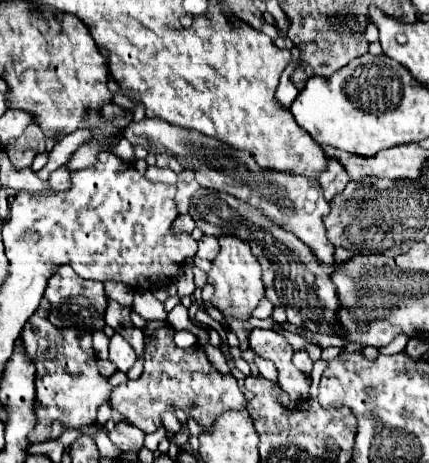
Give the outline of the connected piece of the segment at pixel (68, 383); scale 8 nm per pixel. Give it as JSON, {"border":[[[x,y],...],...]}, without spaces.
{"border":[[[41,301],[39,311],[27,321],[21,333],[25,353],[35,365],[35,415],[37,425],[29,433],[29,443],[41,443],[49,439],[49,431],[55,419],[63,421],[69,429],[85,427],[95,423],[97,407],[109,401],[111,385],[109,379],[97,371],[97,353],[91,343],[89,331],[75,327],[55,327],[49,321],[49,303]]]}

